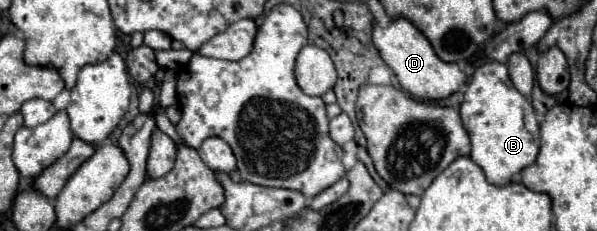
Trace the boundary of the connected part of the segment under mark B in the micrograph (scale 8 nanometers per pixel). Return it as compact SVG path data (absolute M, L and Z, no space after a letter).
M488 61L476 67L464 91L464 103L460 105L460 117L472 141L470 159L482 167L484 175L494 185L510 183L514 173L520 173L524 167L536 161L536 155L540 151L538 119L536 119L530 99L524 97L512 85L504 63Z

